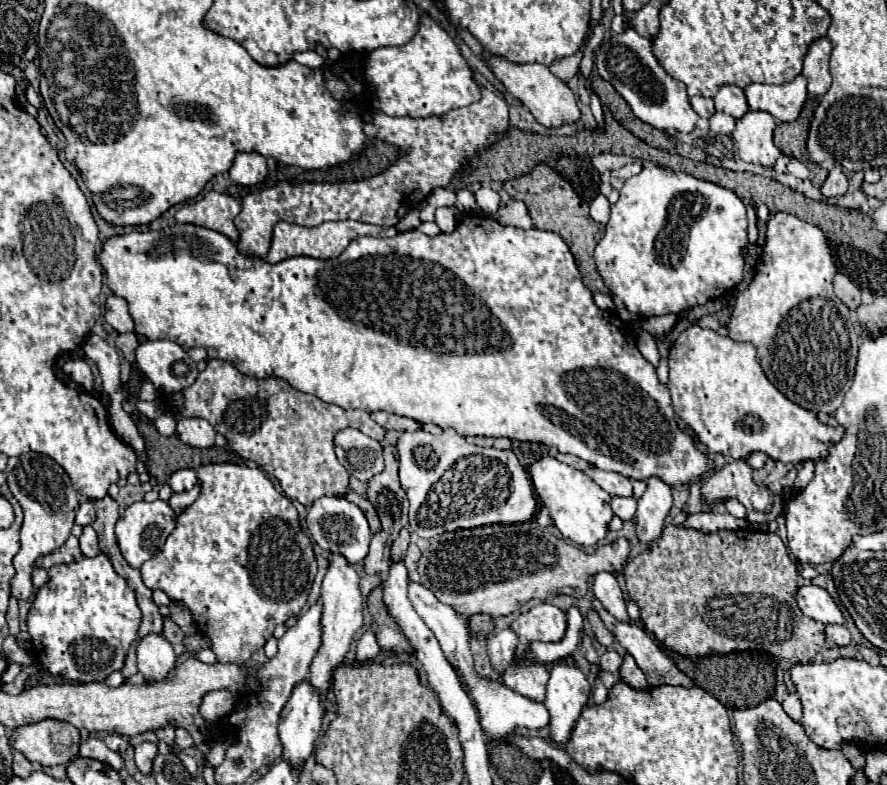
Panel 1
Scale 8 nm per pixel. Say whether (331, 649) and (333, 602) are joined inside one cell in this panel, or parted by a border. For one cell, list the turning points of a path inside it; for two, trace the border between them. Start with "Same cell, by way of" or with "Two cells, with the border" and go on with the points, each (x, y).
Same cell, by way of (330, 643)

